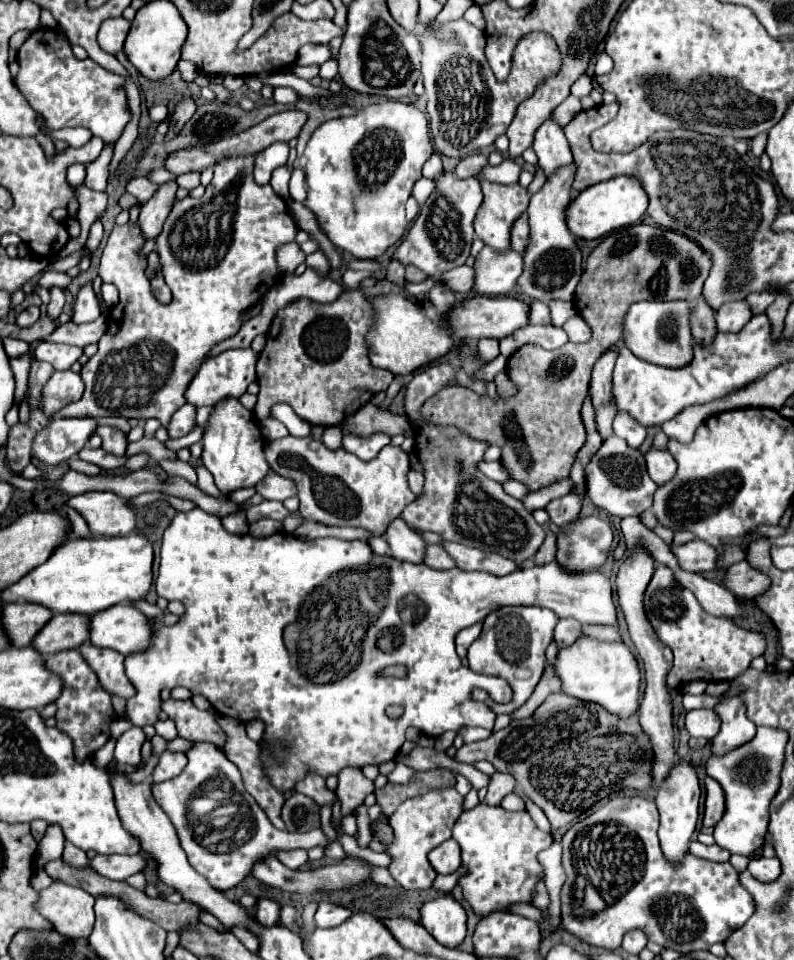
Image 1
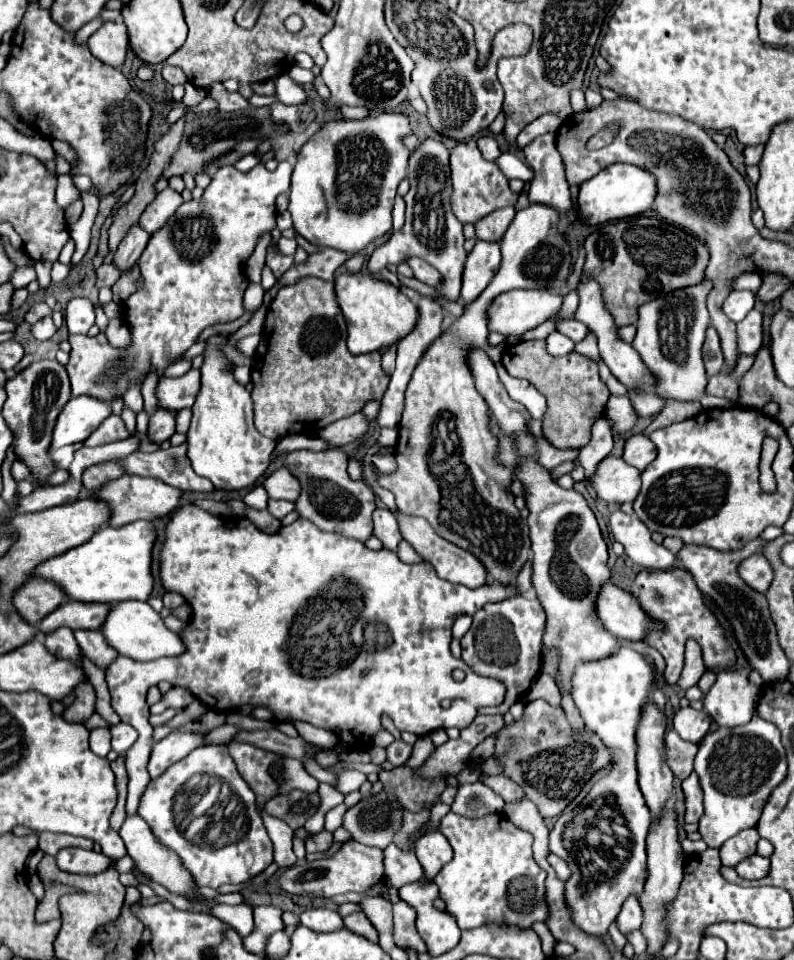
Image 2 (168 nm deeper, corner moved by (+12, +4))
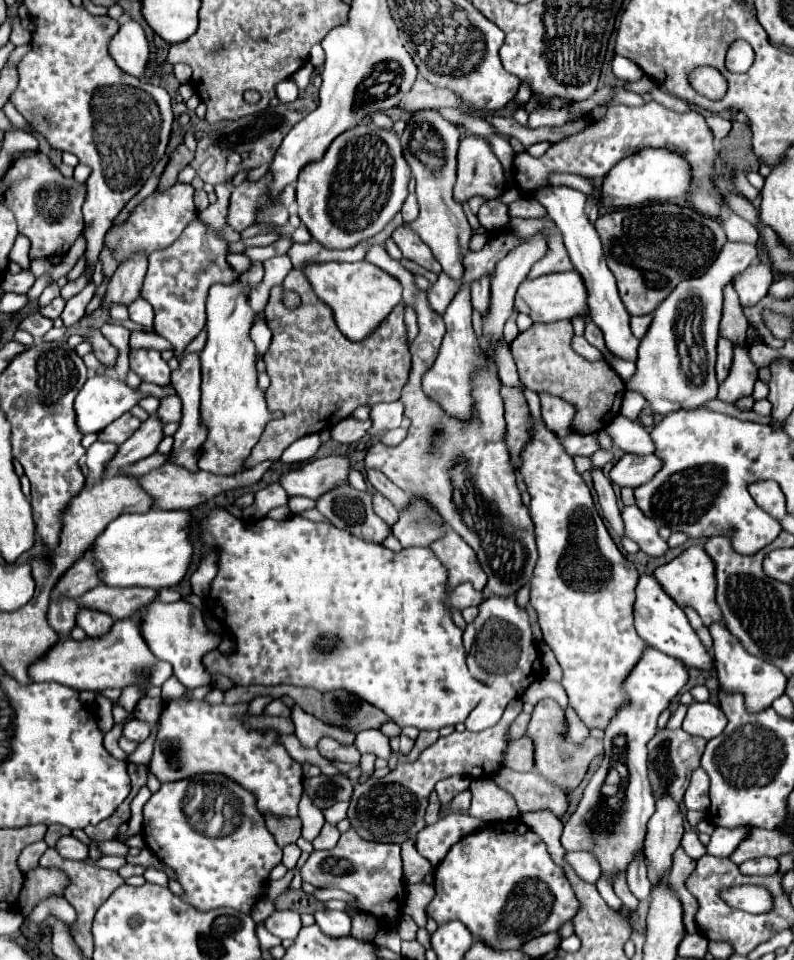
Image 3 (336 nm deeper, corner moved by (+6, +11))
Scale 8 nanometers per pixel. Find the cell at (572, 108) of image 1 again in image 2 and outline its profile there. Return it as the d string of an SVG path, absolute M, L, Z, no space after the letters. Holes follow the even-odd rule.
M544 114L544 116L540 116L538 120L534 120L532 124L528 124L528 126L518 134L516 142L518 142L520 148L524 148L524 146L526 146L532 138L536 138L536 136L546 134L546 132L556 132L556 130L560 128L560 124L562 124L562 120L560 120L558 116L554 116L554 114Z

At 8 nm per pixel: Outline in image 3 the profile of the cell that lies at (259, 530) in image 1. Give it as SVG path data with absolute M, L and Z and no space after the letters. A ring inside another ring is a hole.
M290 497L288 499L288 509L292 513L300 513L300 511L306 511L306 509L312 509L314 507L314 501L308 499L308 497Z

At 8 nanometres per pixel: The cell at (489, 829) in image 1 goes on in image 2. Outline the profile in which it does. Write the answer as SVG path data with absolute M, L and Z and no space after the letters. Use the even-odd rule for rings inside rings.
M448 812L440 822L440 832L450 840L454 848L454 858L436 874L434 882L440 888L440 898L446 902L446 912L452 914L460 930L478 928L484 924L508 924L518 926L522 930L532 928L534 922L548 920L548 904L546 904L546 872L532 858L532 836L512 822L506 820L504 814L488 814L484 818L464 818L454 812Z

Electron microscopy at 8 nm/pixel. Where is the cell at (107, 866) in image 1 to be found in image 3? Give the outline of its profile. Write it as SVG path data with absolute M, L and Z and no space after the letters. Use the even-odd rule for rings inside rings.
M72 835L62 837L62 839L56 843L56 849L60 851L60 855L62 855L64 859L70 859L70 861L88 861L88 859L90 859L88 845L84 845L82 841L78 841L78 839L72 837Z

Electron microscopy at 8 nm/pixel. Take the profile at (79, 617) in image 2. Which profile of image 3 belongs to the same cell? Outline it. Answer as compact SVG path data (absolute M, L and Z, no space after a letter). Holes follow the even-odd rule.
M100 583L82 595L80 607L102 611L114 619L130 619L144 605L154 601L156 593L156 589L110 589Z

